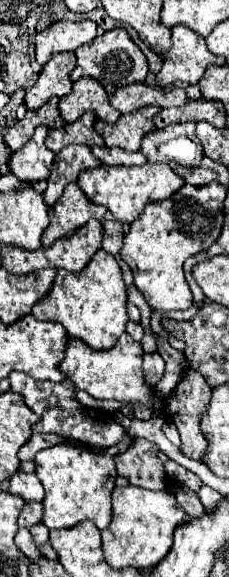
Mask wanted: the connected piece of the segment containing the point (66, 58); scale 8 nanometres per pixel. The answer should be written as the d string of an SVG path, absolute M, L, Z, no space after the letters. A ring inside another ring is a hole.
M64 52L60 56L54 56L48 60L48 64L42 68L40 78L34 82L32 88L26 90L26 106L28 110L36 110L42 104L48 102L50 96L66 96L72 90L70 72L76 66L76 54Z

